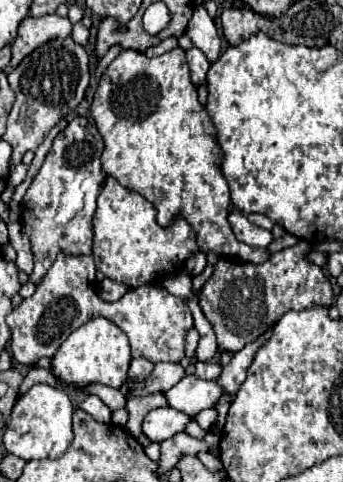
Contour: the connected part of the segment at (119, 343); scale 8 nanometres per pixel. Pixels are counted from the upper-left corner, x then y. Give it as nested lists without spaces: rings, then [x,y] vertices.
[[[92,318],[90,322],[76,328],[58,348],[52,358],[52,374],[62,378],[64,384],[86,388],[90,384],[106,384],[112,388],[120,388],[126,382],[128,366],[130,366],[130,344],[126,334],[106,318]]]

